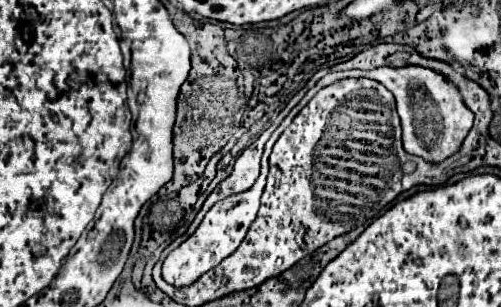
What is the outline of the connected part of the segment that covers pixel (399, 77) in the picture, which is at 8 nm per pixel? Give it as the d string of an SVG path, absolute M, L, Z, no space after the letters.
M375 68L375 70L347 70L347 72L329 72L321 78L321 86L329 86L343 78L371 78L381 82L397 100L397 112L403 126L403 148L409 154L417 154L431 164L439 164L459 152L465 136L473 126L473 112L463 104L461 94L451 86L441 74L421 68Z

